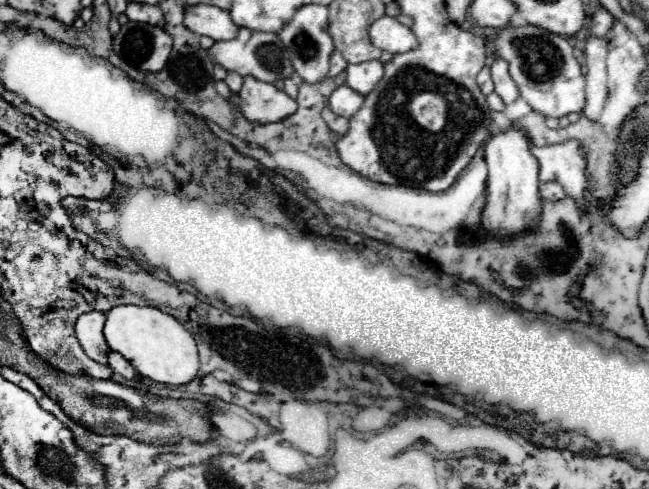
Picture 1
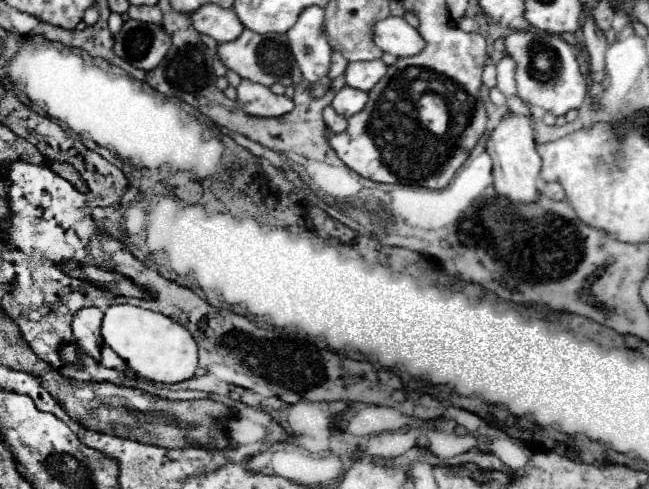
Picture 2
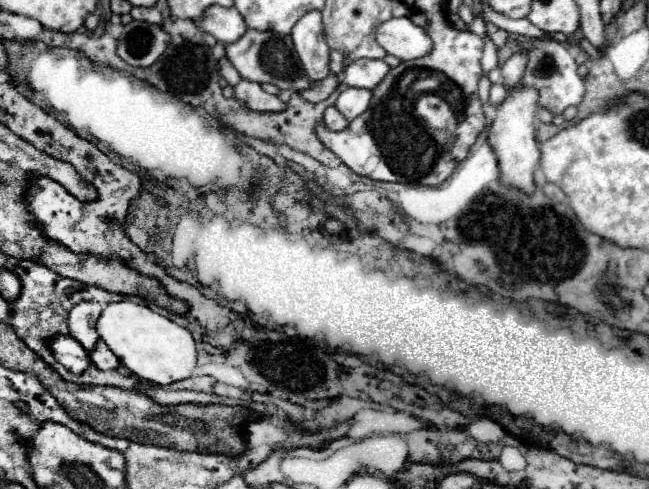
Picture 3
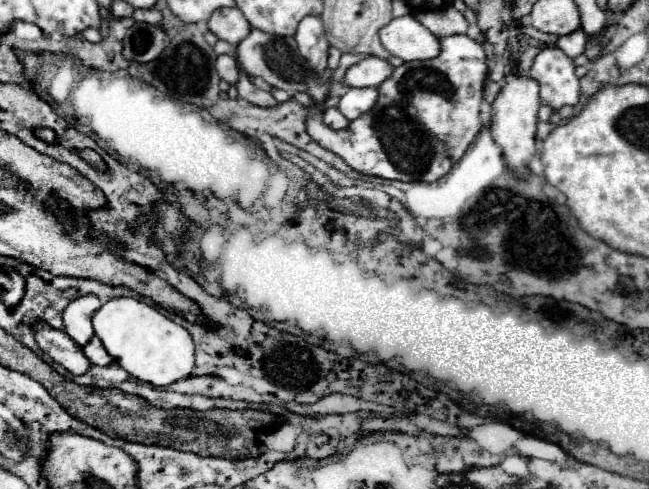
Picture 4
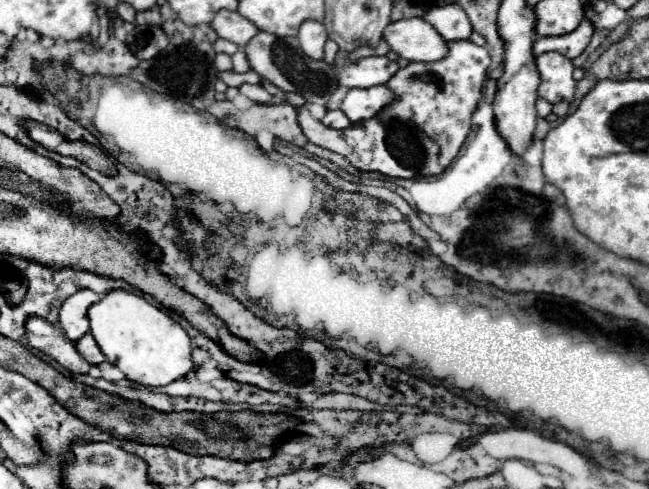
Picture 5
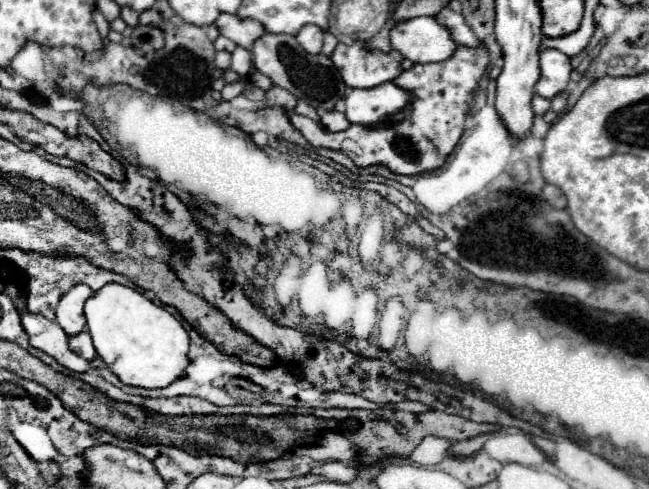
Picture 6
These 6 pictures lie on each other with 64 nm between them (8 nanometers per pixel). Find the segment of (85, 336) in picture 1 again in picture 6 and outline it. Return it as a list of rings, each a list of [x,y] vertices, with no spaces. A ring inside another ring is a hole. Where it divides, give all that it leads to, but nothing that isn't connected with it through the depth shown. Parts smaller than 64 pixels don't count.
[[[76,284],[68,294],[60,298],[60,304],[56,308],[56,322],[62,326],[62,330],[72,336],[86,330],[84,322],[84,302],[92,296],[92,288],[86,284]]]

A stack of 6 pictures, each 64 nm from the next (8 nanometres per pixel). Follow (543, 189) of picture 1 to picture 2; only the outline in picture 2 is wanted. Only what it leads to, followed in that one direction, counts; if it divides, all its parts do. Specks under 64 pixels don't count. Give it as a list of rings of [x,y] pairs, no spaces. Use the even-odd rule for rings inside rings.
[[[548,182],[542,186],[542,194],[552,198],[552,200],[564,200],[564,190],[558,182]]]

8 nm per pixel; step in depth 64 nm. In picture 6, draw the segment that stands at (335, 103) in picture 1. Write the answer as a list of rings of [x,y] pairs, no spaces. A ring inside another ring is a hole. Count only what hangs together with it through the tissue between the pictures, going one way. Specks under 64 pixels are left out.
[[[392,82],[368,88],[350,90],[346,94],[346,118],[352,124],[374,124],[400,112],[410,100],[410,94]]]

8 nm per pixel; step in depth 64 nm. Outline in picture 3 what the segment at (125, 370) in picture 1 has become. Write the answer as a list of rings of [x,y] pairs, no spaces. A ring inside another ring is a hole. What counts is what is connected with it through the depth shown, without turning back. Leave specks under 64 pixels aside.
[[[98,340],[96,350],[90,352],[90,360],[100,368],[100,370],[116,370],[120,366],[120,360],[116,358],[116,354],[112,354],[112,350],[108,350],[108,346],[104,346],[102,340]]]

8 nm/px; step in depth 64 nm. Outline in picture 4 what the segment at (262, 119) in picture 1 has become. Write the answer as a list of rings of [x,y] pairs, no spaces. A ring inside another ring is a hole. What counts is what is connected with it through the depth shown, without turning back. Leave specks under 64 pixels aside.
[[[240,74],[240,80],[238,80],[238,84],[236,84],[236,90],[238,90],[238,96],[240,96],[240,98],[248,100],[248,102],[254,104],[254,106],[260,106],[260,108],[278,106],[276,98],[274,98],[270,92],[264,92],[264,90],[260,90],[258,86],[254,86],[246,74]]]

